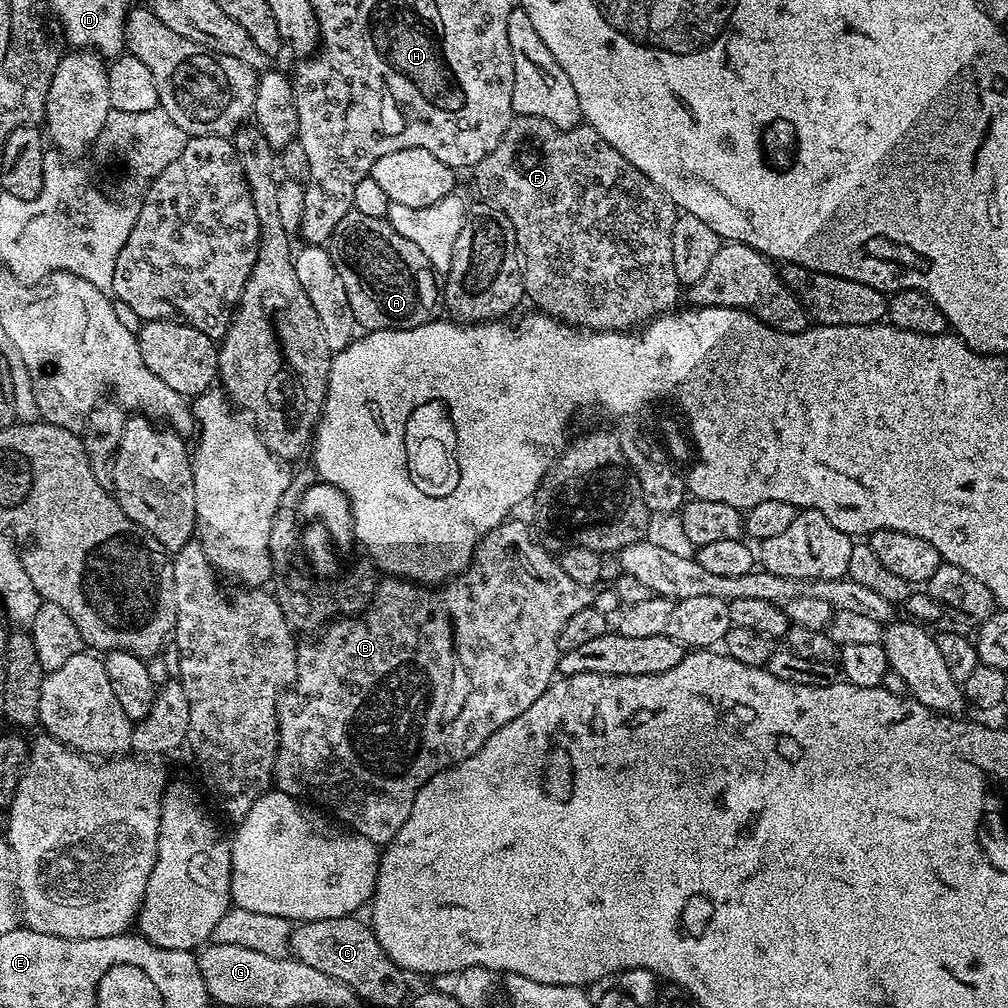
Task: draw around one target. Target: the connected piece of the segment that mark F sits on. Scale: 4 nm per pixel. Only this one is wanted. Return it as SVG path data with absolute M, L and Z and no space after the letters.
M516 116L510 122L506 134L478 162L474 169L476 175L476 188L480 191L479 199L491 208L502 210L506 218L510 218L510 226L516 235L516 246L522 261L524 274L524 294L530 301L533 300L535 307L543 312L545 316L553 316L556 320L563 320L565 324L573 325L581 330L593 332L614 332L617 330L628 330L633 326L643 326L649 320L655 320L666 312L671 312L677 307L676 299L681 299L682 285L678 274L674 274L674 254L672 253L672 231L674 222L678 215L676 203L664 193L642 170L638 170L598 130L594 130L587 122L581 122L574 128L559 128L546 118L534 118L533 116Z

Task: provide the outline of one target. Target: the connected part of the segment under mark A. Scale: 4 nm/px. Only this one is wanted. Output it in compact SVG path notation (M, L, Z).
M354 210L350 211L342 218L338 226L334 227L334 232L327 240L326 247L330 258L334 258L334 266L342 278L342 283L346 286L346 298L350 298L350 310L354 310L354 318L361 329L386 330L387 328L417 328L418 326L429 324L430 321L437 319L438 312L436 312L436 307L439 309L442 304L442 288L438 283L437 273L432 271L426 254L422 254L422 250L418 250L418 246L414 246L414 242L410 242L410 238L402 238L402 234L398 234L398 230L394 230L394 226L390 226L387 219L370 218L366 214L358 214Z

